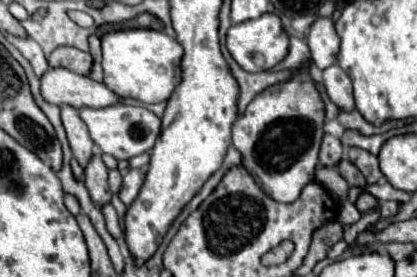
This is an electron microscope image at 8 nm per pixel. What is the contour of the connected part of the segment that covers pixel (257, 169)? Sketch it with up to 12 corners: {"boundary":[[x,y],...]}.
{"boundary":[[310,63],[232,125],[242,167],[274,201],[314,181],[324,101]]}

